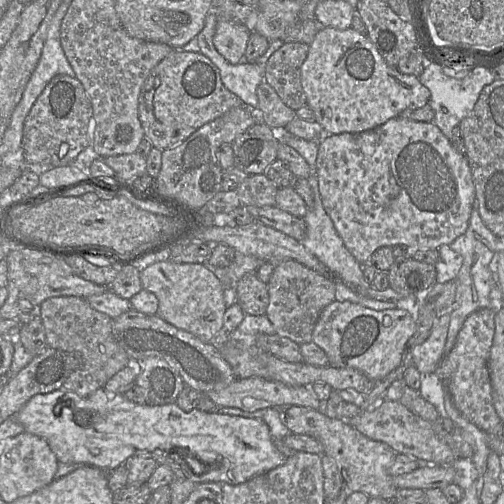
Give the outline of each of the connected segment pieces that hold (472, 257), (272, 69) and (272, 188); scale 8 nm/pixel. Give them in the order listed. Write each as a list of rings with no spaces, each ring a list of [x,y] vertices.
[[[474,206],[467,230],[449,245],[463,257],[462,266],[455,279],[457,282],[456,308],[452,311],[452,313],[457,313],[457,316],[460,316],[457,327],[462,327],[471,313],[478,309],[490,307],[490,292],[497,285],[495,271],[491,269],[491,260],[495,256],[497,239],[498,237],[483,223],[476,206]]]
[[[286,42],[276,50],[265,64],[265,81],[292,110],[307,105],[301,84],[301,67],[307,58],[309,45]]]
[[[264,173],[249,175],[242,183],[237,185],[242,206],[275,206],[278,188]]]

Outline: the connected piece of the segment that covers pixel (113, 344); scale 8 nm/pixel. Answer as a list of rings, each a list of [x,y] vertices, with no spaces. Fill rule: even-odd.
[[[58,296],[44,300],[39,305],[39,315],[44,326],[47,347],[79,353],[82,363],[64,381],[62,388],[86,398],[127,366],[130,357],[119,345],[112,331],[113,319],[93,309],[85,298]]]

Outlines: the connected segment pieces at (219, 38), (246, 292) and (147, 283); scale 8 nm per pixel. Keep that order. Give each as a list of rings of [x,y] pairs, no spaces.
[[[218,17],[213,44],[216,50],[231,64],[244,61],[251,32],[241,22]]]
[[[253,273],[244,275],[236,285],[237,303],[244,314],[260,316],[269,304],[268,286]]]
[[[163,260],[148,266],[139,265],[138,268],[143,289],[152,292],[158,299],[159,317],[206,343],[223,330],[223,316],[227,309],[224,288],[208,265]]]

